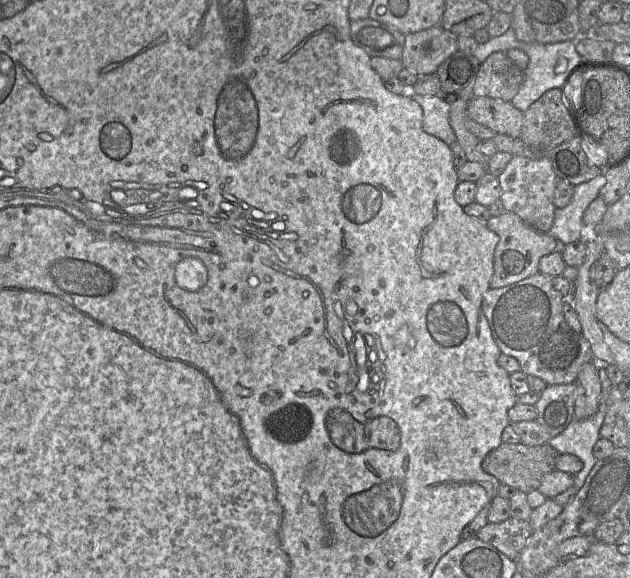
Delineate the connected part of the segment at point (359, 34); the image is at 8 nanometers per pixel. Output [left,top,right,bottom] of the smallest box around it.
[350,18,406,60]

